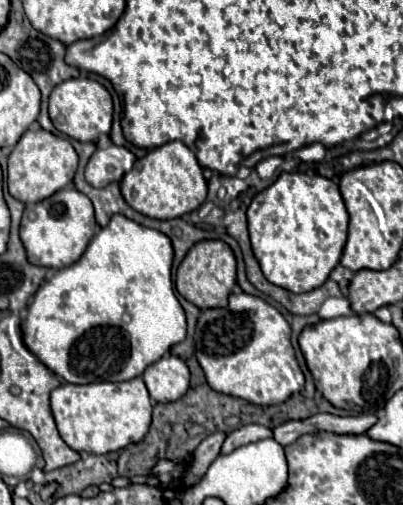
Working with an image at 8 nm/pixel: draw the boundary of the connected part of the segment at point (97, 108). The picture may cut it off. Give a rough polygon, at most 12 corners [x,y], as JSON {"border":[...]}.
{"border":[[67,79],[49,95],[57,131],[97,141],[111,131],[111,93]]}

